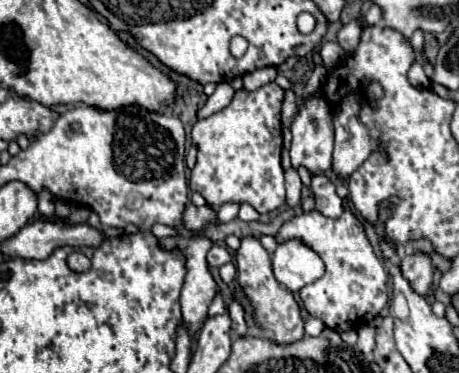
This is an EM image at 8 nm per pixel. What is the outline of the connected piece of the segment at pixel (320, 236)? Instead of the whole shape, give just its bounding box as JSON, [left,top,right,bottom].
[275,200,389,332]

